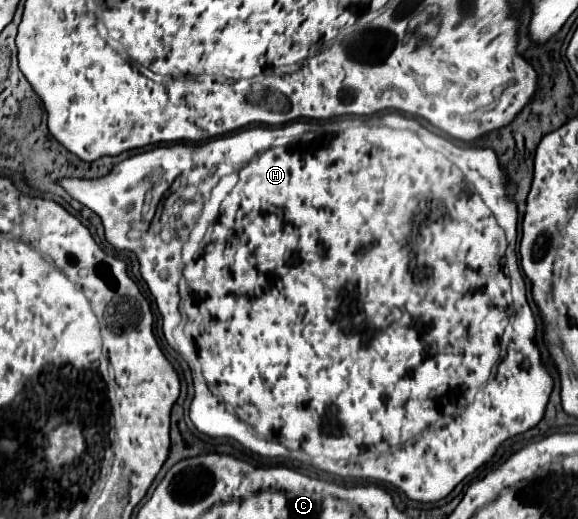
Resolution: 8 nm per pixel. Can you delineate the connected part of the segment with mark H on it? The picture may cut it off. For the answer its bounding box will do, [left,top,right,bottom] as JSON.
[59,111,553,503]

